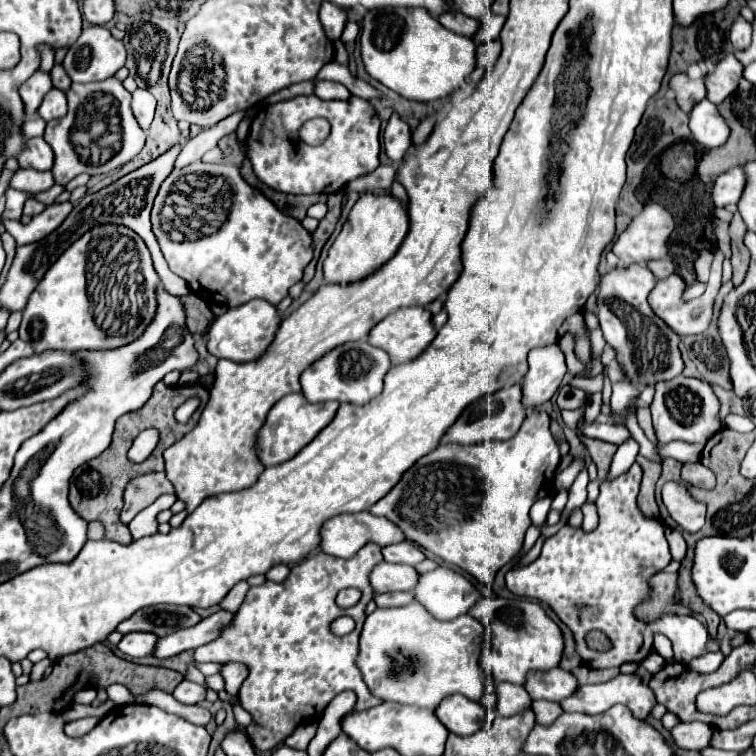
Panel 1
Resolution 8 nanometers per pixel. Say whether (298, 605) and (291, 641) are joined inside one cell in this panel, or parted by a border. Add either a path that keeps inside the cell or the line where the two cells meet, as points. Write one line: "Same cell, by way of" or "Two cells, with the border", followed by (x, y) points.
Same cell, by way of (299, 622)

